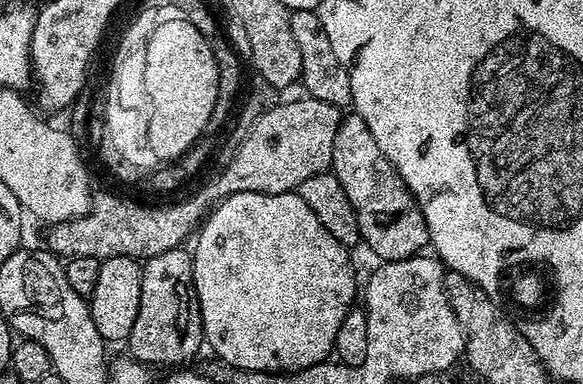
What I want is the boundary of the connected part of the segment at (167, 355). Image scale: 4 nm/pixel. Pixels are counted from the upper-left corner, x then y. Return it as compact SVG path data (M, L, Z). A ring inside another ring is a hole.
M181 246L174 250L166 250L166 254L158 254L157 256L149 256L142 264L142 302L138 302L138 318L134 318L134 330L130 330L126 347L129 348L131 359L138 360L142 364L155 366L155 364L176 364L179 360L188 360L201 347L205 347L204 339L204 323L202 322L202 314L200 313L200 303L198 302L198 294L194 286L194 270L192 269L192 252L187 247Z

